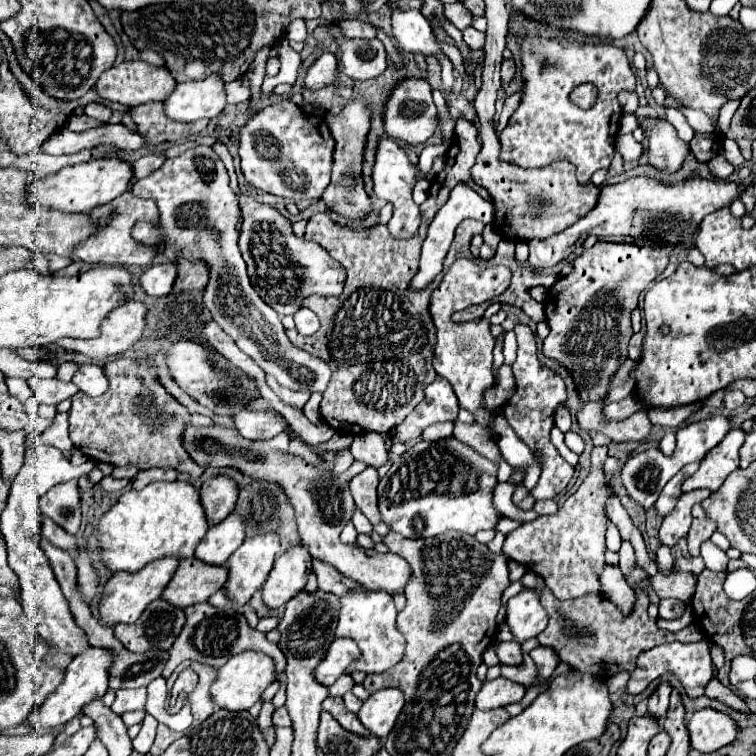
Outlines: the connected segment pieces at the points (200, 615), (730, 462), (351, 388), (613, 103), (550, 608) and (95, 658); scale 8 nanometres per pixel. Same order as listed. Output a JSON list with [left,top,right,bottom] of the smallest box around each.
[[162,602,286,678],[682,428,746,492],[288,116,480,432],[500,38,636,184],[538,588,704,672],[28,648,110,728]]

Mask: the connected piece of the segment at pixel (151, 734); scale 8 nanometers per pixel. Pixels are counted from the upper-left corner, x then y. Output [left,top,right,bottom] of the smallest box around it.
[132,712,158,755]

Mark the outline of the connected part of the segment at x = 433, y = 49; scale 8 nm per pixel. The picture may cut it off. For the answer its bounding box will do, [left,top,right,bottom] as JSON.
[392,8,444,58]

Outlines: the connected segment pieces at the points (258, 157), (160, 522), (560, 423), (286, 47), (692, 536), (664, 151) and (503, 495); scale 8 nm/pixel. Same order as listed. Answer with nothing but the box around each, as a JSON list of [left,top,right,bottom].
[[240,100,334,200],[98,482,208,572],[556,404,570,432],[261,39,302,94],[688,504,716,556],[640,118,688,172],[492,482,538,522]]

